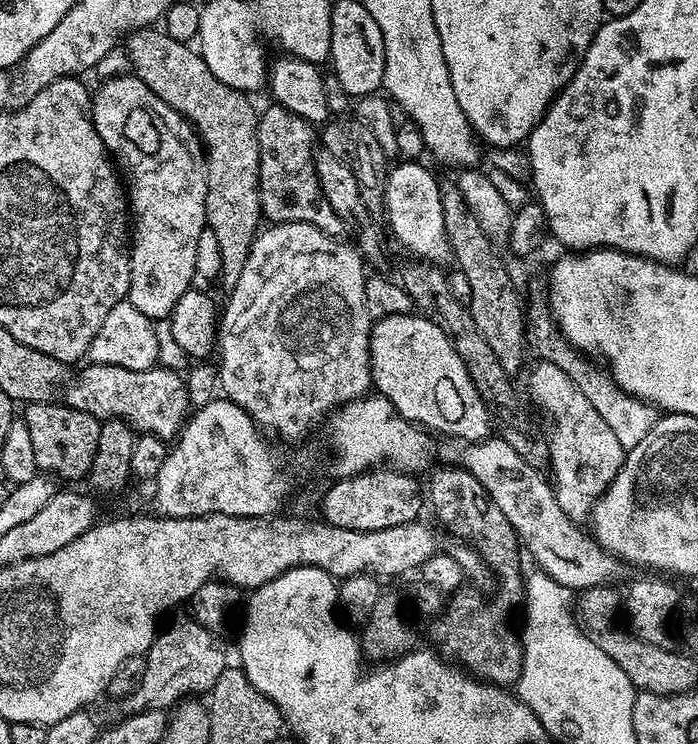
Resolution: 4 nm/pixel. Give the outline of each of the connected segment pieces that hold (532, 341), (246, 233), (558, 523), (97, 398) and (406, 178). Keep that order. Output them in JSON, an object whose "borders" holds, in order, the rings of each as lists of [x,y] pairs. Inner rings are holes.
{"borders":[[[[543,303],[529,307],[526,312],[526,344],[540,355],[541,361],[558,366],[570,379],[590,398],[590,406],[602,414],[602,422],[614,430],[618,442],[622,442],[625,450],[638,446],[646,434],[650,434],[652,427],[656,425],[658,412],[647,400],[639,400],[636,396],[631,396],[616,385],[615,380],[607,371],[599,372],[592,364],[587,364],[583,360],[581,353],[573,348],[564,339],[559,328],[556,327],[555,320],[552,319],[549,309]],[[544,307],[544,308],[543,308]]],[[[159,27],[137,29],[127,37],[124,48],[131,60],[133,73],[158,98],[191,121],[204,145],[207,162],[204,218],[206,226],[214,232],[220,249],[218,284],[224,293],[230,294],[242,276],[246,258],[262,222],[257,109],[254,110],[247,93],[234,90],[221,79],[215,78],[199,51],[190,50],[188,44],[170,38]]],[[[499,438],[475,442],[448,442],[444,448],[445,461],[467,469],[487,490],[488,496],[506,514],[506,522],[516,531],[523,547],[536,559],[541,573],[569,590],[597,588],[599,584],[615,585],[624,576],[625,561],[605,552],[595,536],[584,532],[558,506],[555,487],[549,477],[530,462],[525,462],[512,447]]],[[[89,363],[87,367],[77,376],[75,373],[63,389],[63,403],[82,410],[101,422],[124,420],[140,434],[157,436],[169,442],[179,437],[190,415],[185,377],[179,371],[163,366],[126,370],[122,366]]],[[[417,161],[397,163],[389,171],[387,188],[384,191],[385,217],[397,242],[412,252],[417,259],[442,264],[451,257],[445,219],[442,215],[442,200],[439,179]]]]}

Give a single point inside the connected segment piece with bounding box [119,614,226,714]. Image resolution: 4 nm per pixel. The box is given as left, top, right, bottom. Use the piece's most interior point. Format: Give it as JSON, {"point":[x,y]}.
{"point":[189,662]}

